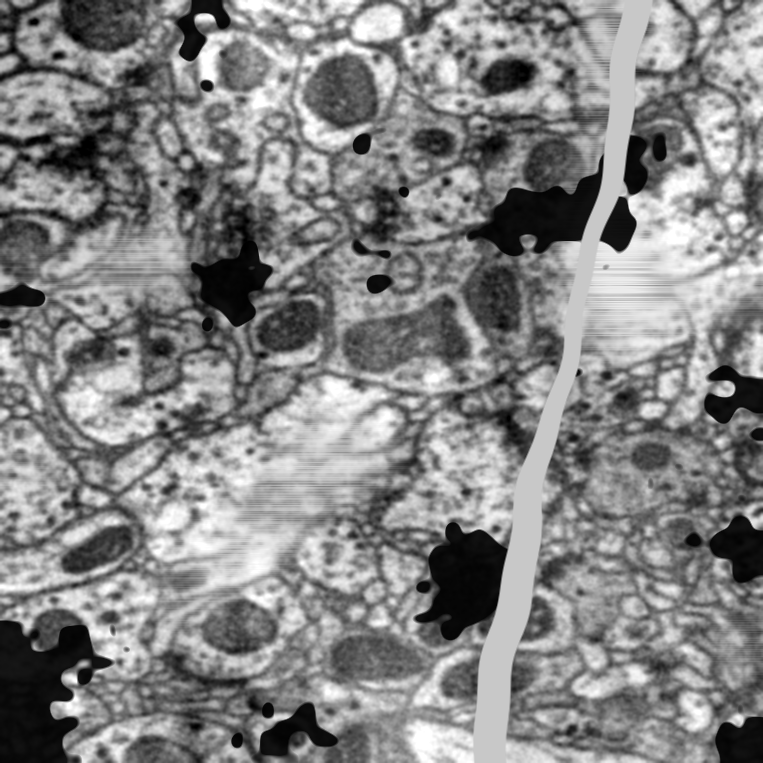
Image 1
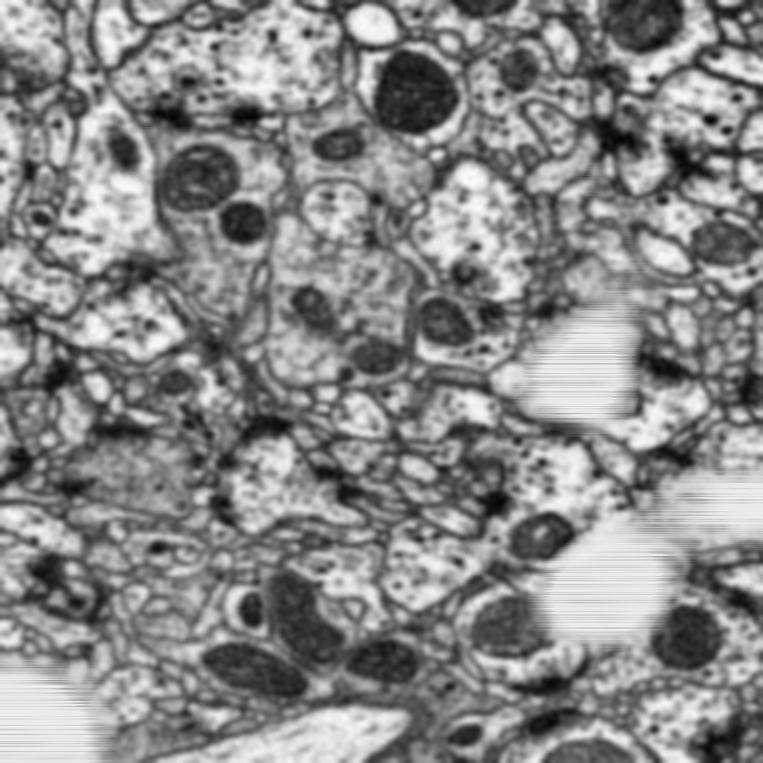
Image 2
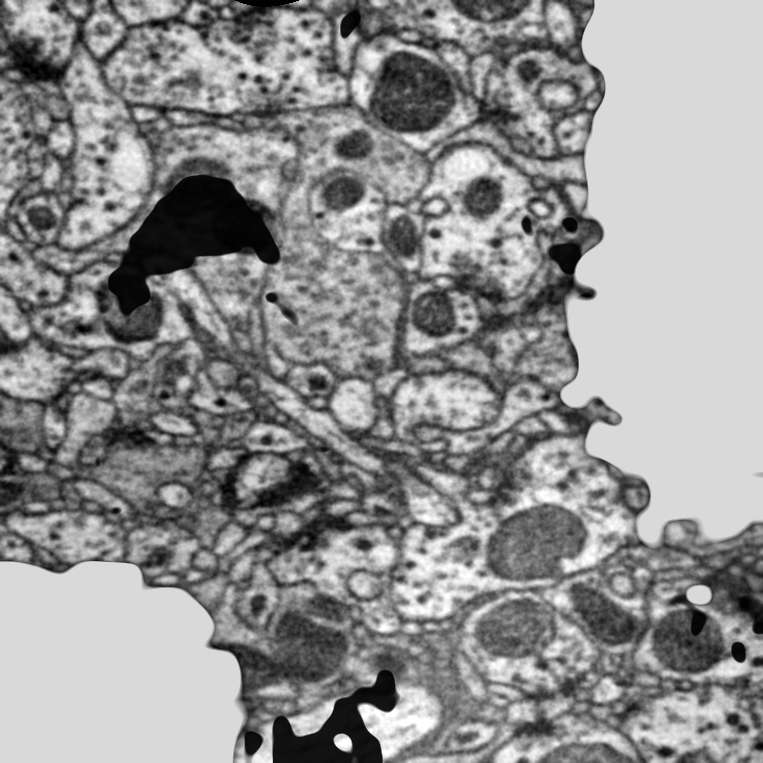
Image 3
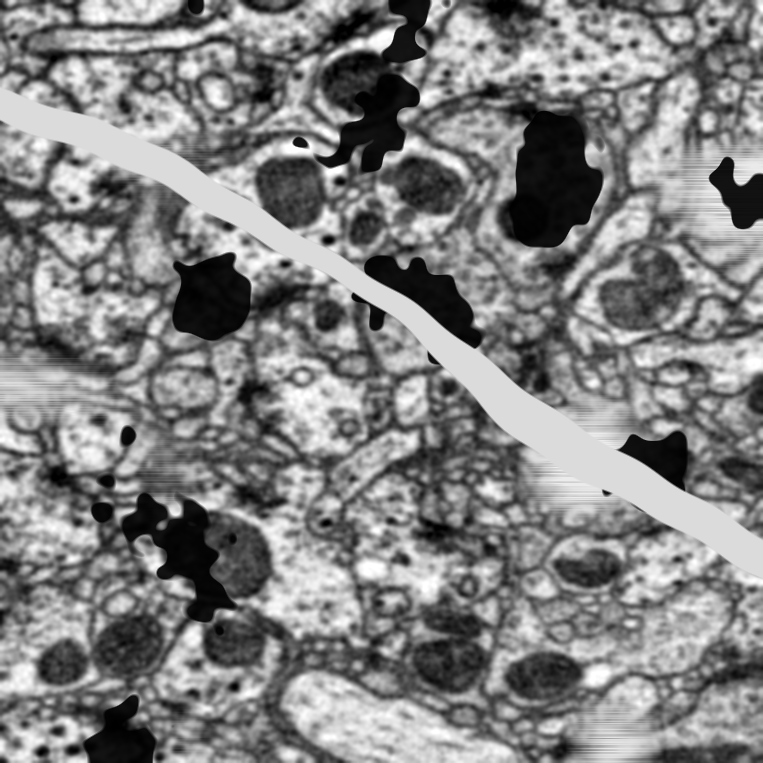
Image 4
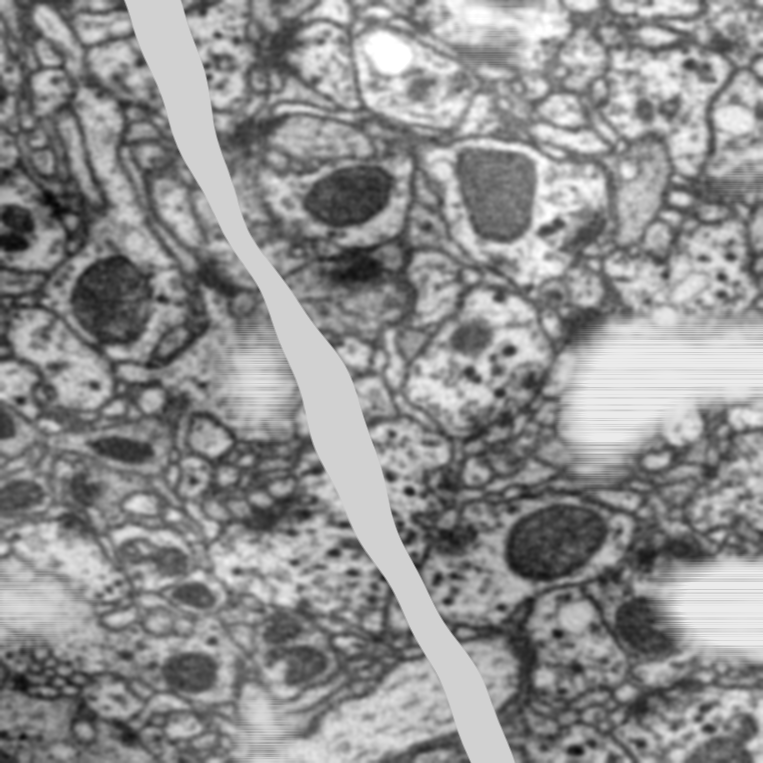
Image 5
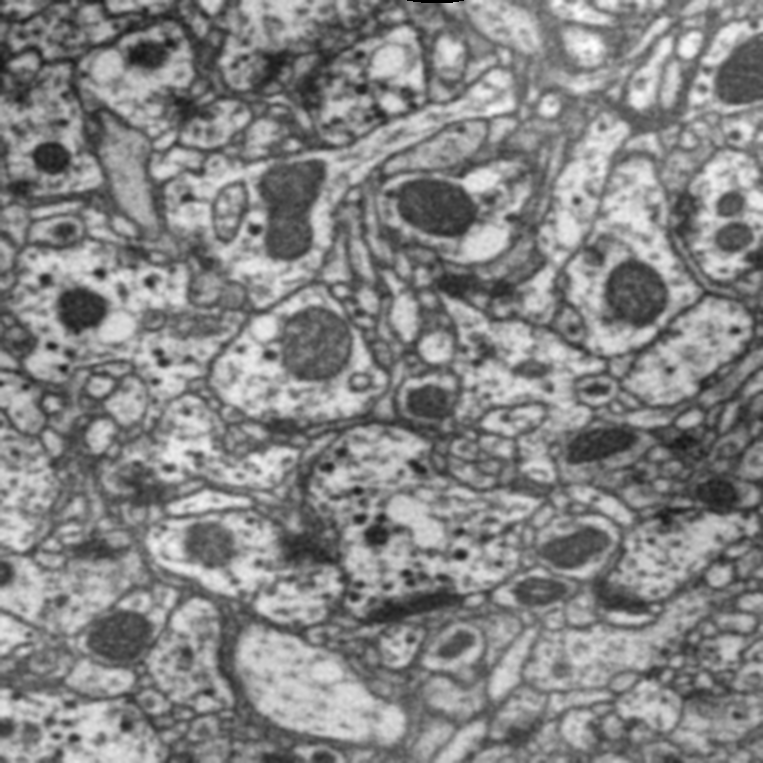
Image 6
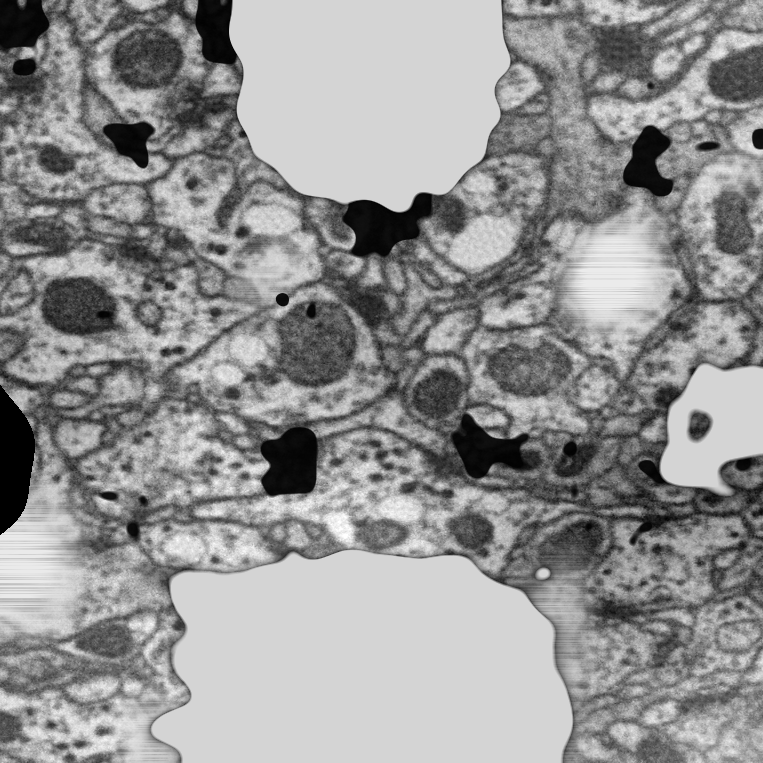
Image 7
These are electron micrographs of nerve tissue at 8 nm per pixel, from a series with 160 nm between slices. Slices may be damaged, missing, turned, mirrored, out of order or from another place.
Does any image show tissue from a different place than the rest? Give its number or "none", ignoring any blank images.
none

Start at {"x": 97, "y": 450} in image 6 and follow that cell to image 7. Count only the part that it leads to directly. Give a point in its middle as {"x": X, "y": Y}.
{"x": 76, "y": 438}

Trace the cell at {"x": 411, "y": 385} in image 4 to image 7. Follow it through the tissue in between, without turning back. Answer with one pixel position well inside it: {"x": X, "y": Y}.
{"x": 446, "y": 335}

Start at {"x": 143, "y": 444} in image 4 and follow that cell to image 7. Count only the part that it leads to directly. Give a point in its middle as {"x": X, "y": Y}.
{"x": 123, "y": 387}

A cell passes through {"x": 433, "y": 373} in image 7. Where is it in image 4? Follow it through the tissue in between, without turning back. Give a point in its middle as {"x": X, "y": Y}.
{"x": 348, "y": 477}

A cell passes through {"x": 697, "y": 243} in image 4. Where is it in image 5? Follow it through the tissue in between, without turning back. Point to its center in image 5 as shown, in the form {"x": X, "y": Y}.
{"x": 8, "y": 282}

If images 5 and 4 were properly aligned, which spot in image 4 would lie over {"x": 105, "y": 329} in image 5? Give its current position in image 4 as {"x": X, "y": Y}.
{"x": 650, "y": 311}

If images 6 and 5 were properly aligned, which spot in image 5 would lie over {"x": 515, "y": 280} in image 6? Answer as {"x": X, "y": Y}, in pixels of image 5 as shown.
{"x": 237, "y": 284}

